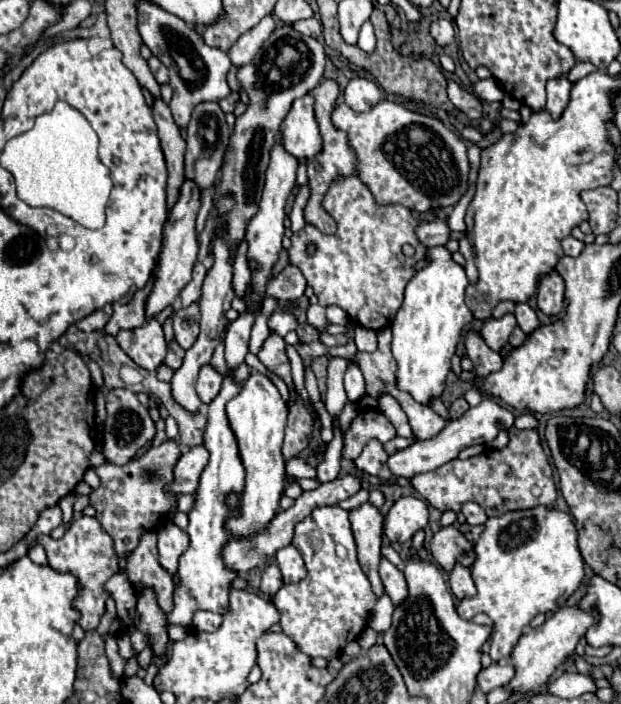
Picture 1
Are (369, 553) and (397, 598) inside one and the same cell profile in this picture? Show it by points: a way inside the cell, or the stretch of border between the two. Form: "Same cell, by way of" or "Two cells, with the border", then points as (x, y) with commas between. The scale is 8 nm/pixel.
Two cells, with the border (383, 557), (379, 565), (379, 575), (382, 579), (385, 593)

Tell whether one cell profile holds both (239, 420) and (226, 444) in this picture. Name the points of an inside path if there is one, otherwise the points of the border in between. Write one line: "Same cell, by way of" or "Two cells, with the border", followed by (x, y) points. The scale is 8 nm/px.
Two cells, with the border (241, 458), (240, 449), (238, 448), (238, 441), (236, 440), (236, 435), (234, 434), (234, 432), (232, 432), (232, 427), (228, 422), (226, 406)

